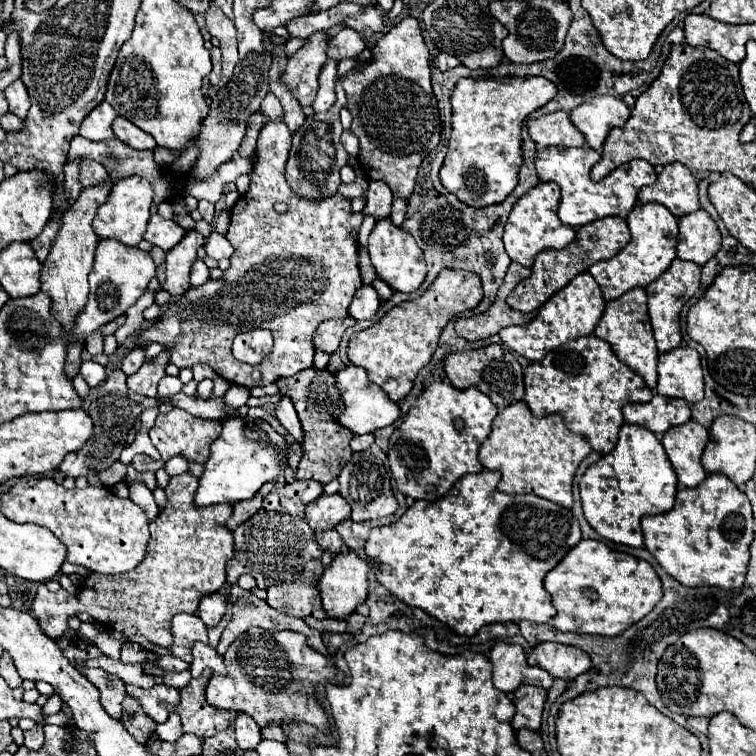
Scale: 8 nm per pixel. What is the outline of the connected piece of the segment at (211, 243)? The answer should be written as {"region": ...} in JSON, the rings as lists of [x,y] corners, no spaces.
{"region":[[[216,231],[210,233],[210,237],[206,239],[204,249],[206,249],[208,257],[212,257],[212,259],[216,259],[216,261],[220,261],[220,259],[224,259],[224,257],[230,259],[232,253],[234,253],[234,249],[232,249],[232,245],[228,243],[228,239],[226,239],[224,235],[216,233]]]}

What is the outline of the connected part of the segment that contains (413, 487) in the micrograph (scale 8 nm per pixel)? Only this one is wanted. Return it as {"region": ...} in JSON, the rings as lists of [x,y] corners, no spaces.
{"region":[[[434,381],[422,391],[406,419],[390,435],[390,469],[398,489],[414,499],[436,501],[450,491],[454,481],[466,473],[482,471],[478,449],[492,429],[498,407],[480,389],[454,389],[444,381]]]}

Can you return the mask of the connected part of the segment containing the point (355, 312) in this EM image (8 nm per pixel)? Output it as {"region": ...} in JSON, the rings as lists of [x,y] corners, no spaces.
{"region":[[[362,285],[356,291],[348,313],[354,319],[370,319],[370,317],[374,317],[378,307],[380,307],[380,297],[378,297],[376,289],[372,285]]]}

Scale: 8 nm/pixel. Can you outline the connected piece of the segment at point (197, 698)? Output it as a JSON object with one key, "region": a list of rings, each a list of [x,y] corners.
{"region":[[[204,669],[198,679],[190,679],[190,683],[180,689],[180,703],[176,705],[184,733],[194,733],[202,739],[212,737],[230,725],[230,713],[214,709],[214,705],[208,705],[204,699],[204,689],[210,677],[212,669]]]}

